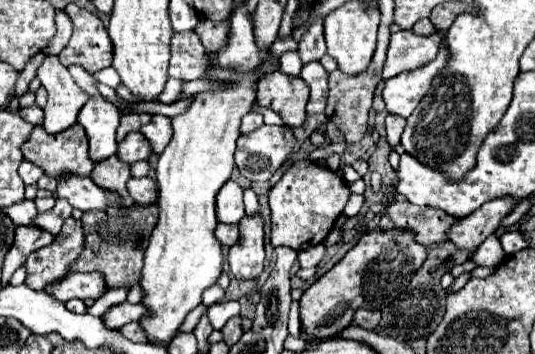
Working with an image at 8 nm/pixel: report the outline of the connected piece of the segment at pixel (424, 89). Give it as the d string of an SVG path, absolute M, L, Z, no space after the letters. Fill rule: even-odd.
M441 30L439 34L441 34L441 46L431 62L421 66L421 70L409 70L385 82L383 100L387 112L407 118L417 108L421 98L429 92L435 74L439 74L445 68L445 62L449 62L449 46L445 42L445 32Z

